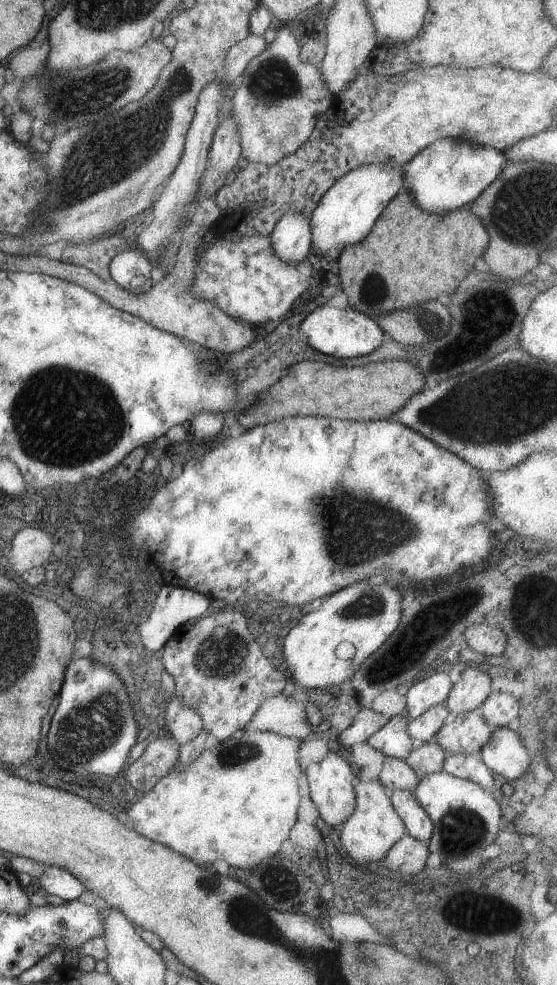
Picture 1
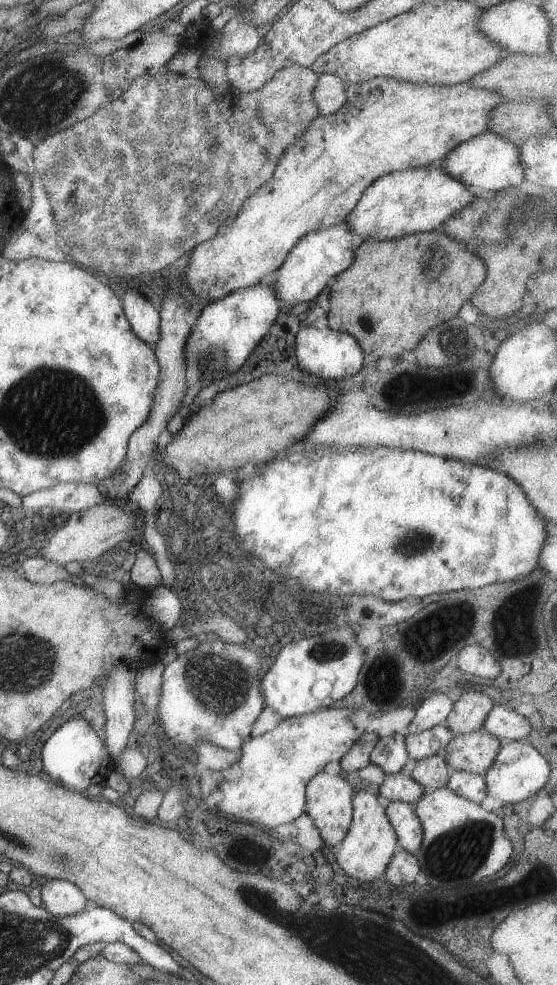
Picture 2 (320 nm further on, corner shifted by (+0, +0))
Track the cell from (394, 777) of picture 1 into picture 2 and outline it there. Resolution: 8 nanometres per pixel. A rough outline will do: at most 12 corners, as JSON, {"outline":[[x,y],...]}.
{"outline":[[385,773],[378,794],[415,805],[424,791],[410,776]]}

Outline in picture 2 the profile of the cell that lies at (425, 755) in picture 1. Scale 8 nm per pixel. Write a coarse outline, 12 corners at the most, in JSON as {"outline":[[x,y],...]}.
{"outline":[[440,753],[415,761],[410,777],[424,790],[446,786]]}

